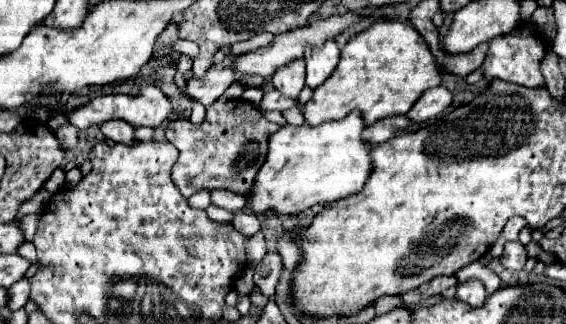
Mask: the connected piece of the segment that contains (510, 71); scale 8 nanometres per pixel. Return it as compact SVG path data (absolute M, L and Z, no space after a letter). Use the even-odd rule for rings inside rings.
M522 20L516 30L504 34L504 36L496 36L494 40L488 42L488 46L490 48L488 48L486 60L480 66L486 80L492 82L496 78L500 78L506 82L516 82L516 84L526 86L526 88L544 88L546 86L546 80L540 72L540 64L546 56L546 38L540 32L534 34L532 22Z

